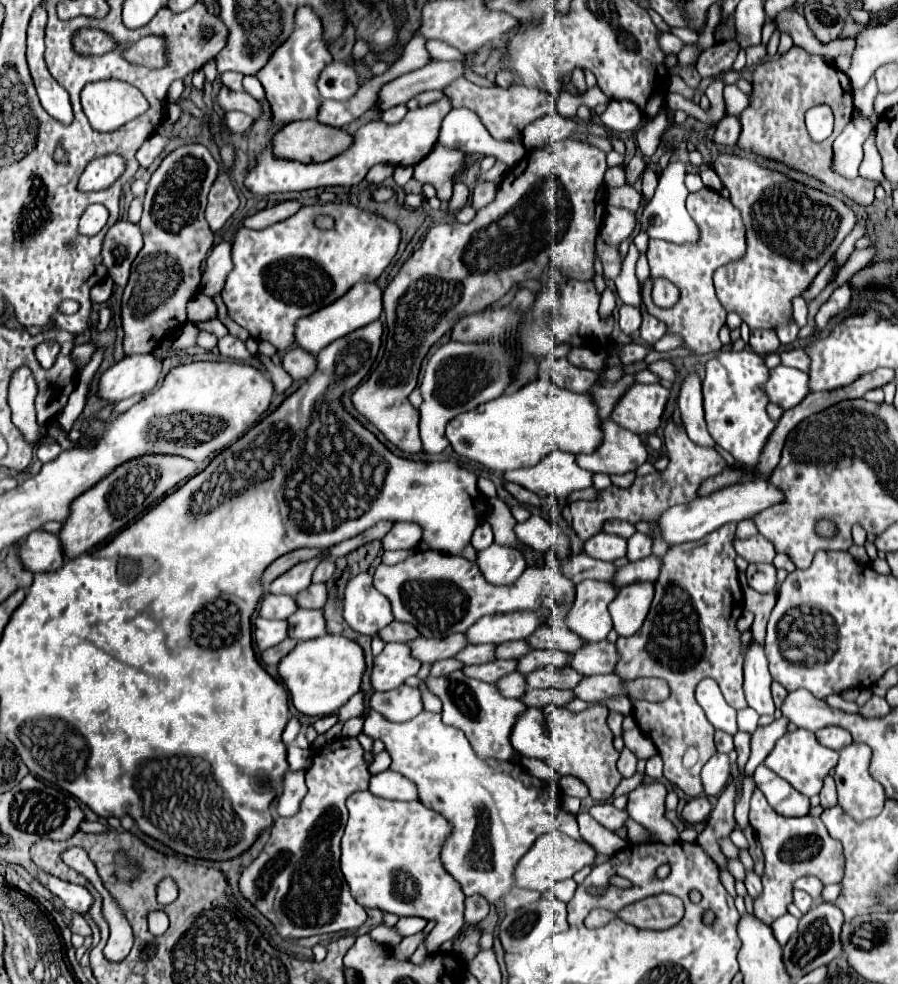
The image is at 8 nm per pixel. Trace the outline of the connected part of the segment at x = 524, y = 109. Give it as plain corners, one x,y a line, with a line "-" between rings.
464,76
455,79
451,85
447,85
443,89
443,93
449,97
453,109
465,107
465,109
477,113
481,123
489,131
489,135
493,139
499,139
499,141
511,139
515,133
523,131
527,123
531,123
533,119
543,117
543,115
547,115
547,113
551,113
555,109
555,105
549,103
547,95
543,91
539,91
539,89
523,87
523,85
511,85
509,89
501,89
501,87
485,89
485,87
478,87

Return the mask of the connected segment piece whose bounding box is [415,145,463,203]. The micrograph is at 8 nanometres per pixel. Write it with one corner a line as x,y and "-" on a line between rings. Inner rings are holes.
435,145
435,149
425,157
421,163
415,165
415,179
427,181
437,189
437,197
441,203
447,203
451,199
453,189
453,175
461,171
463,165
463,153
449,151
441,145

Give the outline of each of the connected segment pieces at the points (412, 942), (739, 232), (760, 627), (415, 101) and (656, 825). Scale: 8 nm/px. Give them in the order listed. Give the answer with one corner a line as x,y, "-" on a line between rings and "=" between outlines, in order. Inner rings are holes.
423,931
411,935
411,937
403,937
403,941
393,949
393,953
395,953
395,957
399,957
399,959
409,959
413,953
415,953
415,949
423,943
423,939
427,937
428,933
=
703,187
697,193
687,197
687,211
693,221
701,229
701,241
697,245
673,245
669,241
649,239
647,245
647,259
651,267
651,277
667,277
671,279
679,291
681,299
671,309
659,309
651,301
651,281
643,283
643,303
653,317
667,323
669,333
679,333
685,339
685,347
695,351
695,355
707,355
721,351
719,329
725,325
725,309
715,297
713,289
713,273
717,267
727,263
739,261
745,257
747,251
747,237
745,237
745,223
741,219
741,211
731,205
729,199
721,197
717,191
=
745,587
743,589
743,603
745,603
745,609
755,613
751,631
753,631
755,641
763,647
765,645
767,619
769,619
769,613
771,613
773,605
775,605
775,593
757,593
755,589
=
429,91
429,93
419,93
417,97
413,97
409,103
407,103
407,107
409,109
419,109
419,107
427,107
427,105
431,105
431,103
435,103
435,101
439,101
443,95
433,95
433,91
=
643,783
633,789
627,801
627,813
649,833
661,835
661,843
671,845
679,840
679,831
665,817
665,797
667,789
663,783

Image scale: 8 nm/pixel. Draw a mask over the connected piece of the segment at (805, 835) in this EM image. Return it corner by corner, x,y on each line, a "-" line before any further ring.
755,789
751,799
749,823
757,833
757,839
765,855
765,875
763,875
763,893
759,901
753,903
755,917
771,925
778,917
788,912
787,907
793,902
793,883
805,875
815,875
823,879
823,885
839,883
843,877
843,849
841,843
829,837
825,825
819,817
783,817
767,801
765,795

